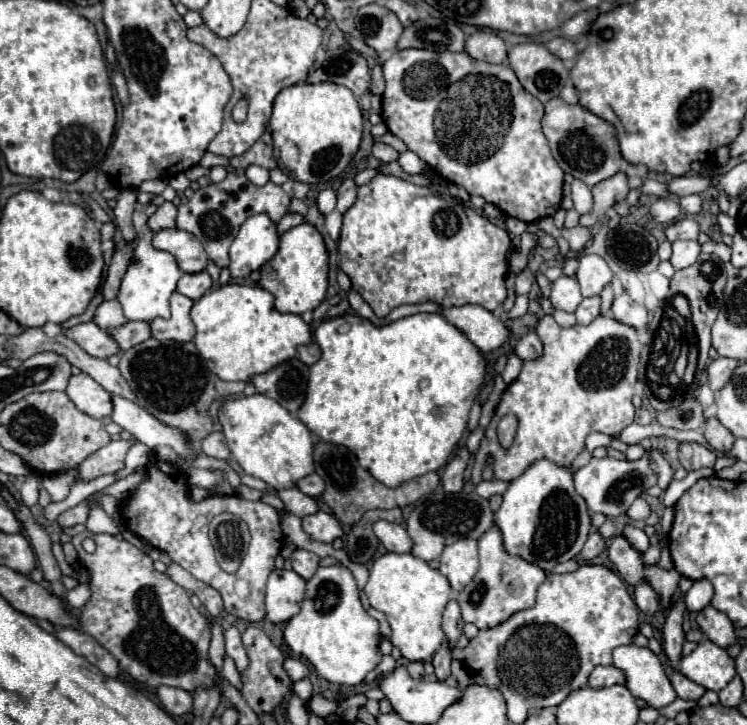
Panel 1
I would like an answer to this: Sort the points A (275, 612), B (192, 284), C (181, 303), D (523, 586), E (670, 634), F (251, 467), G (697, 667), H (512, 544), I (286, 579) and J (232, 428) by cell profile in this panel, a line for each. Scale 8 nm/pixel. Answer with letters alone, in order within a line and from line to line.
A I
B
C
D
E
F J
G
H

